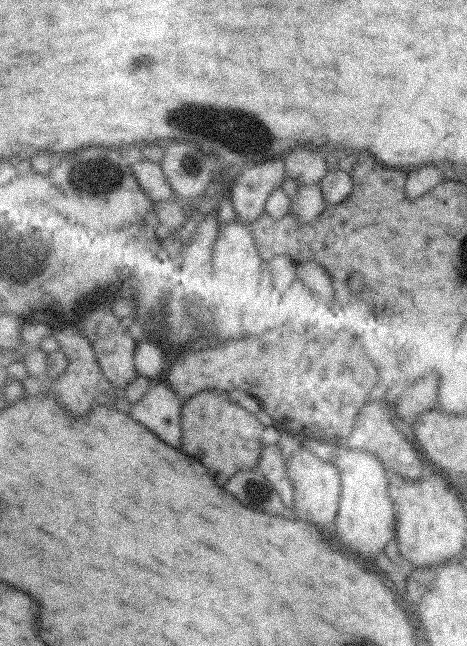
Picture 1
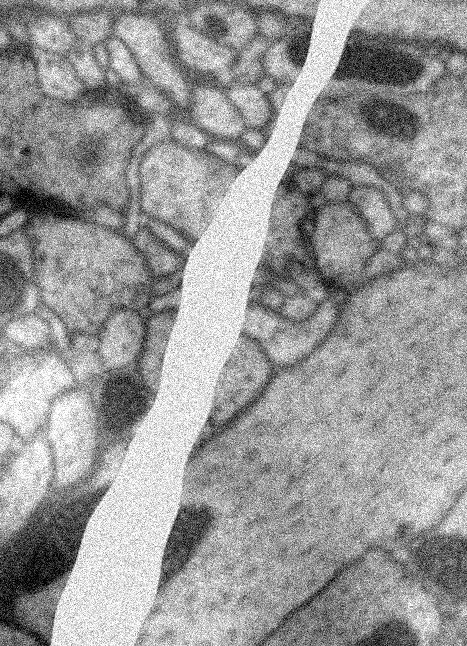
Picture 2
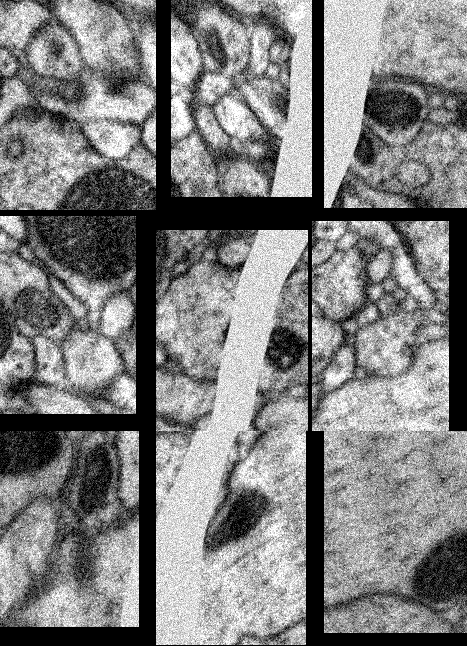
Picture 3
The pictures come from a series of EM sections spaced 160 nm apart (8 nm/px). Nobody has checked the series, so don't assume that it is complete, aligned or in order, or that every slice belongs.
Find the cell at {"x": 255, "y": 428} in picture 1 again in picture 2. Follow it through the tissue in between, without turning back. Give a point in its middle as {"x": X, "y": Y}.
{"x": 232, "y": 367}

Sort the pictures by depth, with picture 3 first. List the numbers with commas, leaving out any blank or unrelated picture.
3, 2, 1

